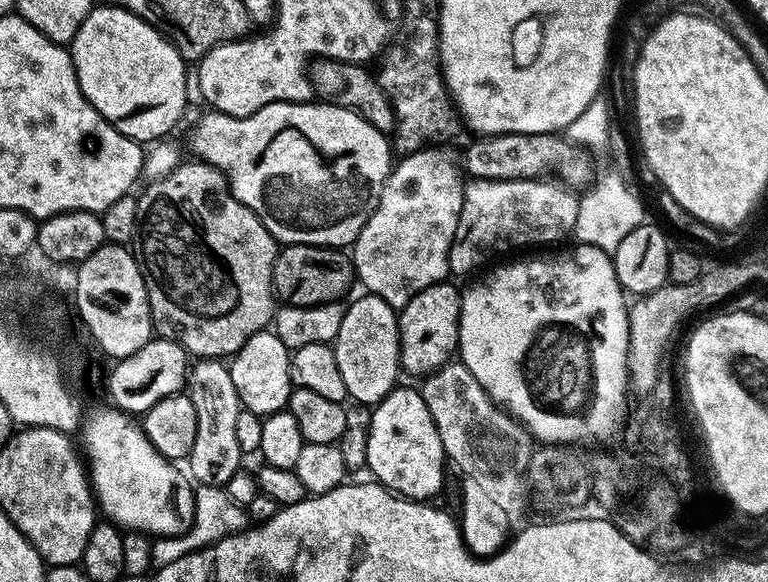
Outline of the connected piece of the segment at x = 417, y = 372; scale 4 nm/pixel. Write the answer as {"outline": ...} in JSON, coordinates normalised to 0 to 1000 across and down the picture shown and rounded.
{"outline":[[[589,485],[555,491],[526,529],[520,531],[521,581],[523,586],[523,632],[543,649],[570,637],[595,610],[599,595],[599,510],[600,497]]]}

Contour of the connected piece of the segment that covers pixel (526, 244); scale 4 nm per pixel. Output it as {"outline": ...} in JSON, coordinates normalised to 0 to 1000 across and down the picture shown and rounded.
{"outline":[[[618,306],[611,308],[604,320],[604,345],[602,347],[602,368],[596,375],[596,395],[591,402],[591,416],[586,423],[586,436],[583,438],[583,466],[590,476],[604,474],[608,467],[615,467],[618,460],[629,462],[630,452],[634,447],[645,448],[647,443],[645,440],[651,440],[655,433],[667,433],[671,426],[693,426],[697,419],[724,419],[728,412],[734,412],[738,405],[743,407],[746,404],[750,376],[753,375],[753,361],[755,359],[755,347],[749,330],[741,318],[733,313],[725,313],[723,316],[723,308],[719,306],[697,306],[688,309],[622,309]]]}

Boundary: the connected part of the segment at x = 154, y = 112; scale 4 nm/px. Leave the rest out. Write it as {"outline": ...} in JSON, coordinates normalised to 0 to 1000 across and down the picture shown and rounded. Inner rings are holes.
{"outline":[[[130,10],[121,12],[120,22],[115,26],[112,38],[107,38],[102,58],[95,65],[91,88],[107,162],[122,182],[122,189],[128,189],[128,196],[133,196],[133,203],[142,206],[164,237],[178,244],[189,244],[188,241],[202,244],[215,239],[223,229],[219,225],[238,203],[240,186],[243,187],[246,184],[245,170],[242,168],[242,127],[246,119],[242,115],[240,98],[236,96],[232,84],[228,82],[223,69],[214,57],[207,55],[201,43],[193,41],[185,31],[180,31],[173,21],[163,17],[163,14],[148,14],[145,10],[137,10],[137,14],[130,14]]]}

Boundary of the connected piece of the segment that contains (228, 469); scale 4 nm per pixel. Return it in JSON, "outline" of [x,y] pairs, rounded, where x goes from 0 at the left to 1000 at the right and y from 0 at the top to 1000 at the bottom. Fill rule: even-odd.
{"outline":[[[286,615],[257,617],[245,641],[242,677],[247,691],[253,691],[253,711],[258,711],[258,747],[253,753],[253,773],[242,792],[243,802],[250,802],[249,823],[257,833],[293,835],[315,804],[309,751],[310,711],[315,696],[310,670],[305,670],[305,649],[299,649],[298,627]]]}

